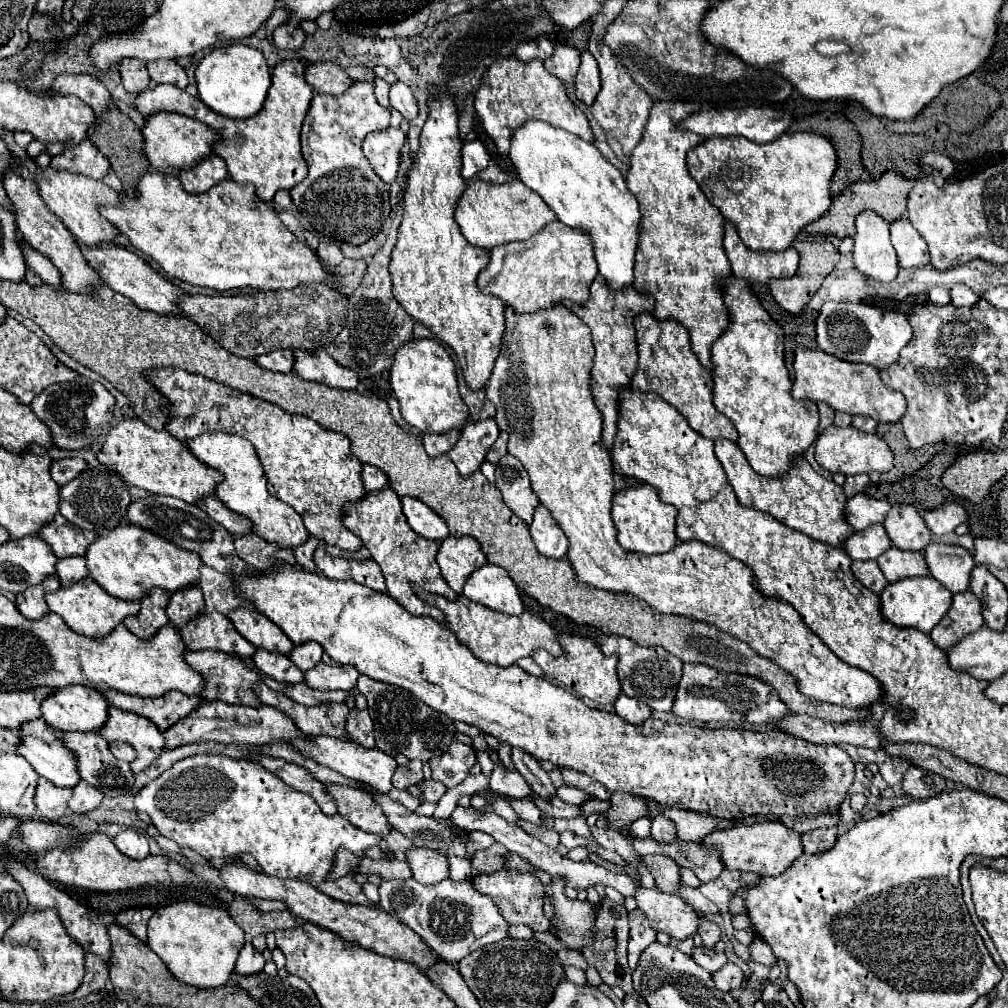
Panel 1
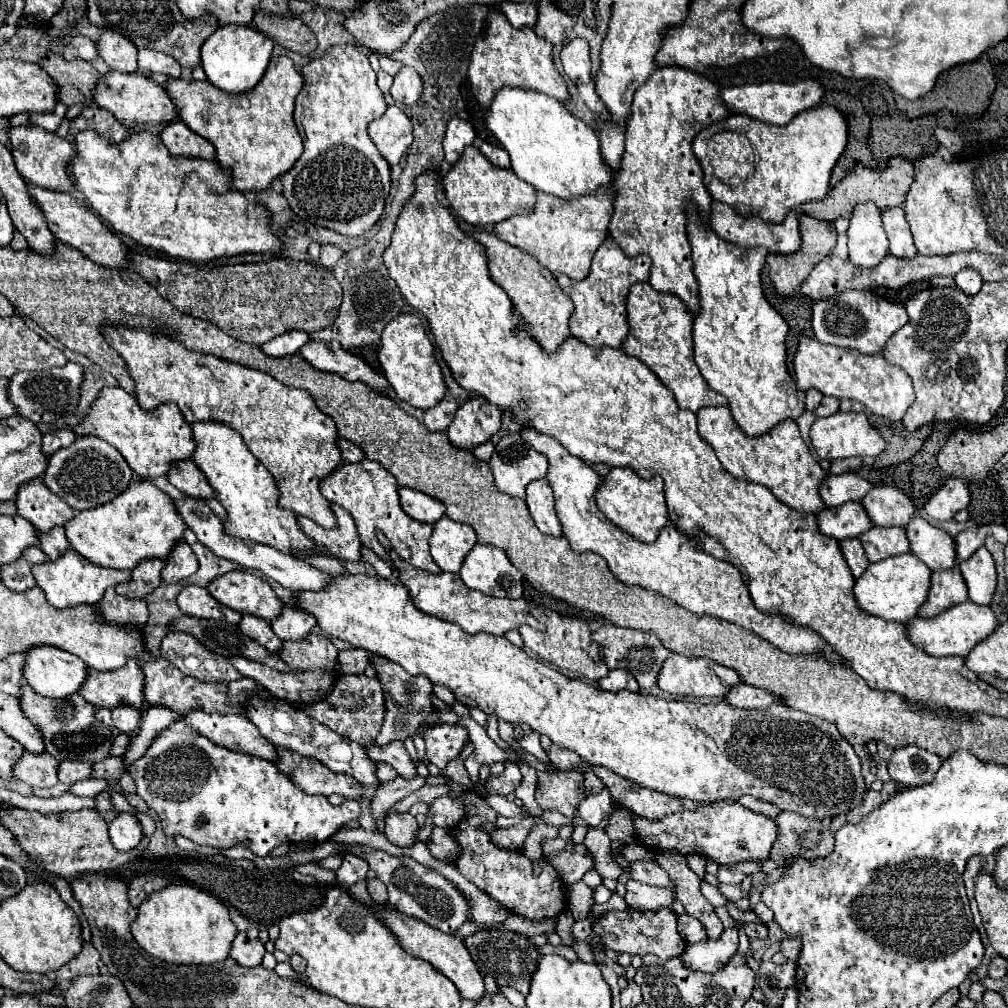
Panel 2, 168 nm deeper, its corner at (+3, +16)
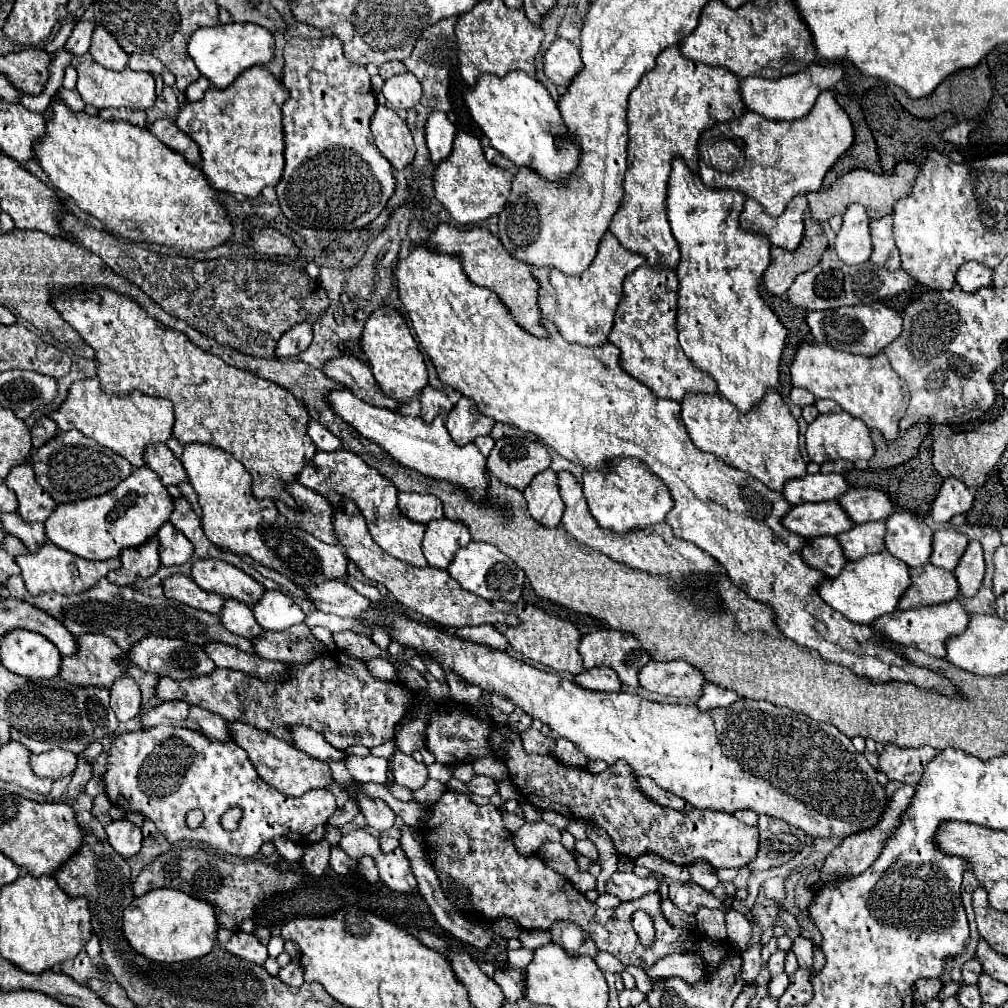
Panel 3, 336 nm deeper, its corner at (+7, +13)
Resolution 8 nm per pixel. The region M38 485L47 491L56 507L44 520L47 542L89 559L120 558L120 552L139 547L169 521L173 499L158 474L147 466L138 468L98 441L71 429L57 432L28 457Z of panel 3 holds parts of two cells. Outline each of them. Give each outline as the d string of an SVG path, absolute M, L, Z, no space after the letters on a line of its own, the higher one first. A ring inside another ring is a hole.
M77 429L58 431L55 436L45 441L44 445L31 451L28 461L38 485L47 491L57 504L103 495L105 491L110 491L120 481L129 477L135 468L123 455L118 455L98 441L86 437Z
M147 466L134 468L129 477L103 495L58 503L44 520L47 542L90 561L120 558L121 551L139 547L169 521L174 502L166 488Z

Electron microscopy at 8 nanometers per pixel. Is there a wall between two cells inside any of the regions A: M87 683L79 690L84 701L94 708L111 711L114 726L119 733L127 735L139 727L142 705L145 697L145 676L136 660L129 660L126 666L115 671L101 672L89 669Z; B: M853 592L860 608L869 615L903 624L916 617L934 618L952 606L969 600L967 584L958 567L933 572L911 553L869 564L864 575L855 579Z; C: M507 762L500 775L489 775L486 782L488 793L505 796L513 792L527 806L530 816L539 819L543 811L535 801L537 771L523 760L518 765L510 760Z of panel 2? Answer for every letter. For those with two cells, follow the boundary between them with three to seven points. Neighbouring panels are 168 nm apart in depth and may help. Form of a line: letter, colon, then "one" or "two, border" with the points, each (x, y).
A: two, border (111, 711), (118, 706), (130, 706), (139, 714)
B: two, border (933, 572), (927, 597), (918, 609), (918, 616)
C: two, border (518, 765), (517, 768), (522, 775), (522, 781), (514, 792)

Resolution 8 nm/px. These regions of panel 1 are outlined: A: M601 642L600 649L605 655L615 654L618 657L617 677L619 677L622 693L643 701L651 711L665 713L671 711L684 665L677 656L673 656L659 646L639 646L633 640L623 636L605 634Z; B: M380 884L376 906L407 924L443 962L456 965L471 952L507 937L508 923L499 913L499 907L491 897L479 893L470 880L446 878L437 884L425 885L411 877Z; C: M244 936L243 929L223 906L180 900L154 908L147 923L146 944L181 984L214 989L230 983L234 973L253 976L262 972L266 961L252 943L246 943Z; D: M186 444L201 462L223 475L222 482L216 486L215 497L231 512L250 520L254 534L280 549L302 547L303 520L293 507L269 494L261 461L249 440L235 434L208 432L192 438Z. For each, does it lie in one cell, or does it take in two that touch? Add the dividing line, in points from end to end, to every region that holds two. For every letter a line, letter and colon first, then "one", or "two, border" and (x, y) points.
A: one
B: one
C: two, border (246, 943), (238, 951), (233, 969), (234, 972)
D: one

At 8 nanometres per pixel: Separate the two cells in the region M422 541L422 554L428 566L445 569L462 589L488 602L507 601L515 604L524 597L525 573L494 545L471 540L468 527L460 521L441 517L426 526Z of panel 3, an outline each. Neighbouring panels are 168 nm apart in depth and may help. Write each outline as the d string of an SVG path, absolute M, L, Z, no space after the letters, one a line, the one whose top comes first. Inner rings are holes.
M447 517L430 521L425 527L422 554L428 566L437 569L448 568L456 551L462 549L471 540L468 527L464 523Z
M470 540L470 542L456 551L448 568L445 569L452 579L462 587L462 589L473 593L477 597L488 600L488 602L507 601L515 604L524 597L525 573L518 567L514 560L510 559L494 545Z

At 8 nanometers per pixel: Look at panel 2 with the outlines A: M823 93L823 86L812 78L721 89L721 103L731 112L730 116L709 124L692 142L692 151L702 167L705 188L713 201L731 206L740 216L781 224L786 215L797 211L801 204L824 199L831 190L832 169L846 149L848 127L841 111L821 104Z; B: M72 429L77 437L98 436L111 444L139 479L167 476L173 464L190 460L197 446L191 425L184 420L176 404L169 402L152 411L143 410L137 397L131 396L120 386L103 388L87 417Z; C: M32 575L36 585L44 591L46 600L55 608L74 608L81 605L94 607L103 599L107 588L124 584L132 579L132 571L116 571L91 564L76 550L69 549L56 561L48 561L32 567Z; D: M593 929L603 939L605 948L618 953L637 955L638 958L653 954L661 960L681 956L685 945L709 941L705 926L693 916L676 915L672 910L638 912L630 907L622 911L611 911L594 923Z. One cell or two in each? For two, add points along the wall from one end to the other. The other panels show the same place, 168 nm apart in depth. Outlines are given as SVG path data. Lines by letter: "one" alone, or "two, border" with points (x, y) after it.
A: two, border (820, 104), (803, 109), (782, 125), (761, 122), (744, 113), (731, 113)
B: one
C: one
D: two, border (677, 916), (676, 929), (685, 944)

